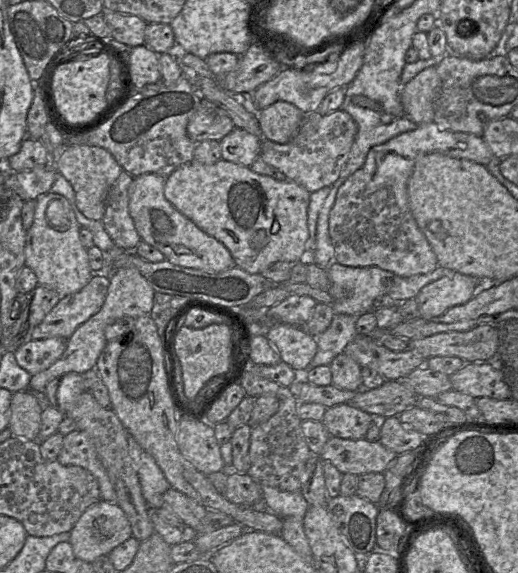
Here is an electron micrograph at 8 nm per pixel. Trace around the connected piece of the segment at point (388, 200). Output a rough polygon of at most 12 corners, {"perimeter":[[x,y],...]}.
{"perimeter":[[435,121],[372,147],[329,214],[335,262],[438,267],[410,210],[416,160],[485,166],[482,136]]}

